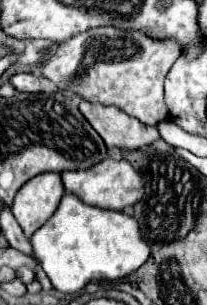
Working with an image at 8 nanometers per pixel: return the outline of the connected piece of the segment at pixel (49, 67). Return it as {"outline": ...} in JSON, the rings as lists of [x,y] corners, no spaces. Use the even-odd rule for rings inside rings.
{"outline":[[[108,25],[108,27],[92,27],[72,39],[58,41],[50,45],[44,53],[46,59],[42,61],[42,77],[50,79],[58,89],[72,91],[92,103],[120,107],[124,113],[136,117],[146,125],[158,125],[160,121],[170,117],[170,111],[164,103],[164,79],[174,61],[182,53],[182,47],[180,43],[176,43],[176,39],[152,39],[140,31],[124,31]]]}

